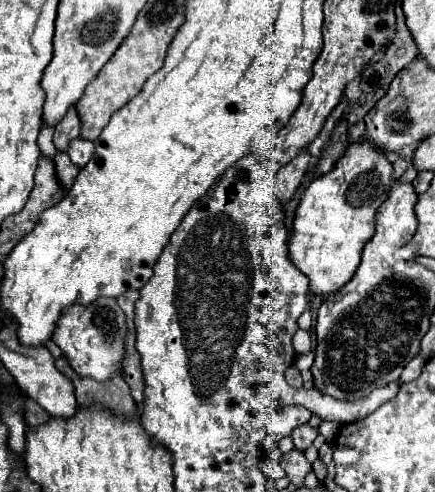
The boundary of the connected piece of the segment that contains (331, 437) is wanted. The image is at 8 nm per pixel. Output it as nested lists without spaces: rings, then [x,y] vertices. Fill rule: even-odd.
[[[323,421],[321,425],[319,425],[319,433],[327,439],[327,443],[333,443],[335,441],[335,435],[339,433],[339,423],[337,421]]]

